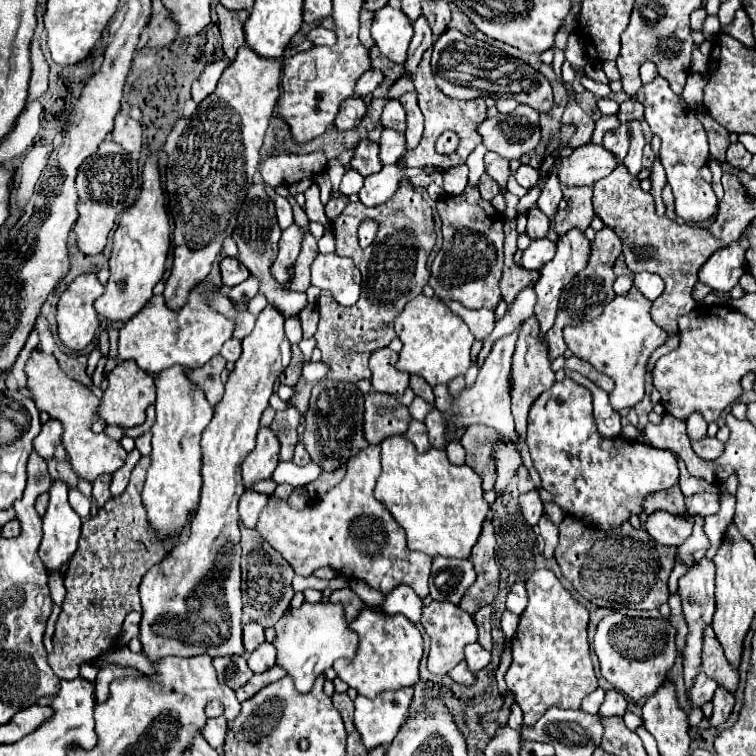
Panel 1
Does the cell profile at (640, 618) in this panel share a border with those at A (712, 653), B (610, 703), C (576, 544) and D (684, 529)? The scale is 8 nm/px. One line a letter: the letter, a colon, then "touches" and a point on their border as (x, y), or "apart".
A: apart
B: touches (619, 691)
C: touches (635, 609)
D: apart

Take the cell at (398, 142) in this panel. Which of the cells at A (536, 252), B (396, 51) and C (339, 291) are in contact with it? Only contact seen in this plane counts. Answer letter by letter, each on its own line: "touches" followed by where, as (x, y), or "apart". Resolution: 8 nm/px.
A: apart
B: apart
C: apart

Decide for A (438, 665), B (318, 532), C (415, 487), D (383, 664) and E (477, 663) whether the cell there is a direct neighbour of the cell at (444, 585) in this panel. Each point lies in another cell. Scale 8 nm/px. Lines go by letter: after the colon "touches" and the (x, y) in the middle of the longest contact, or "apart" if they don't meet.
A: touches (445, 600)
B: touches (429, 576)
C: touches (451, 557)
D: apart
E: apart

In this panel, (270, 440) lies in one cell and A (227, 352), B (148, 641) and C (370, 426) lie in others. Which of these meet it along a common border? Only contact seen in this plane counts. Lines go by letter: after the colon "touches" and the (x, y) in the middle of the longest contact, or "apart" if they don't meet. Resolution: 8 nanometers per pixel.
A: apart
B: touches (245, 457)
C: apart

